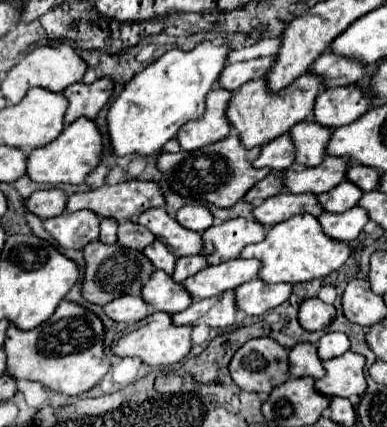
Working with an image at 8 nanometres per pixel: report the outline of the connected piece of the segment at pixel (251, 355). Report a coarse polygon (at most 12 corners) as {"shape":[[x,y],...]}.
{"shape":[[252,338],[230,362],[248,392],[290,378],[288,352],[274,338]]}

